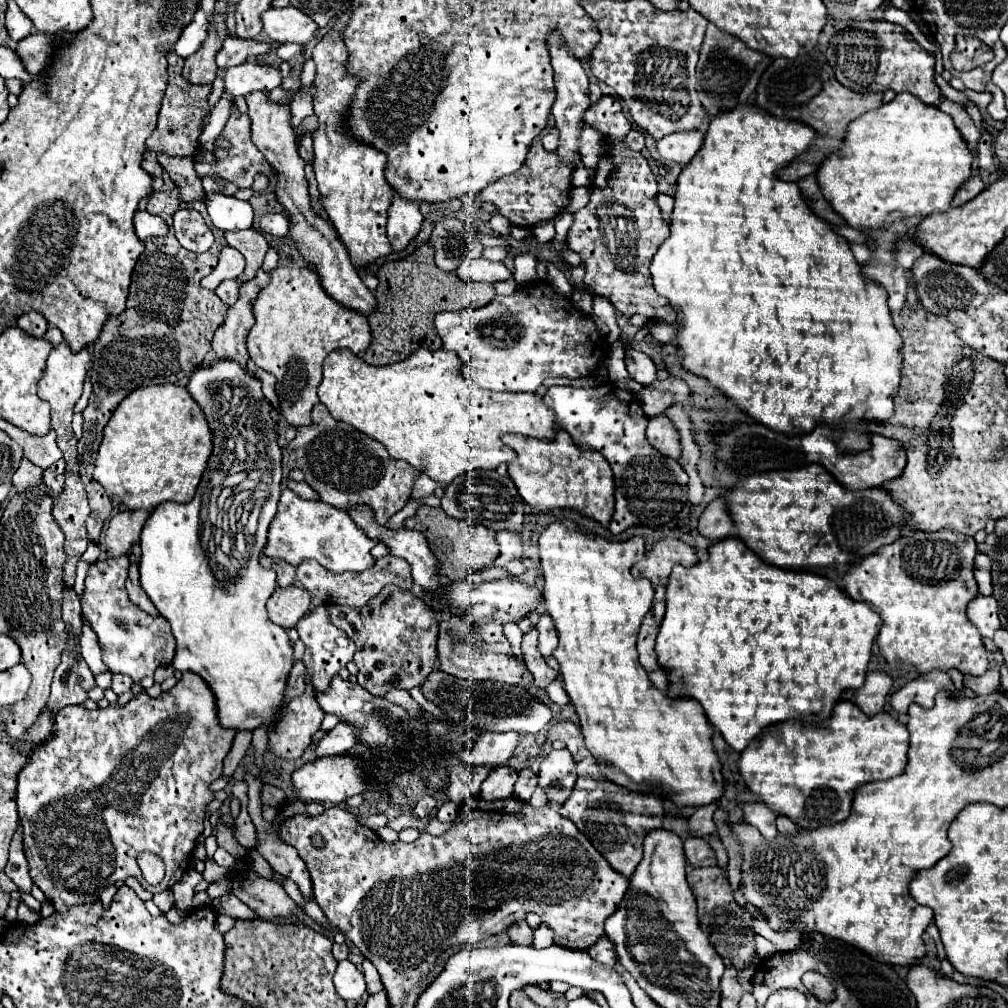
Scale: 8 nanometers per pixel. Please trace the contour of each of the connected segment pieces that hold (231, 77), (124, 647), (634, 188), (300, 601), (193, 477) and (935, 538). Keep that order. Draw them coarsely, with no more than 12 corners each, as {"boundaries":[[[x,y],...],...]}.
{"boundaries":[[[258,62],[220,68],[232,98],[280,86],[280,70]],[[128,556],[94,562],[80,600],[112,674],[172,664],[164,618],[128,600]],[[606,148],[574,214],[584,286],[624,316],[676,322],[648,270],[670,234],[642,152]],[[300,586],[276,588],[270,620],[294,628],[308,612],[310,594]],[[174,384],[114,410],[94,478],[130,510],[190,502],[212,452]],[[910,532],[844,576],[892,668],[988,668],[974,538]]]}

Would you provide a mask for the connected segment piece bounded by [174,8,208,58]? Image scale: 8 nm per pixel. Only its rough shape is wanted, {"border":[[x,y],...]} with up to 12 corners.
{"border":[[200,8],[182,30],[174,52],[188,58],[208,36],[208,18]]}

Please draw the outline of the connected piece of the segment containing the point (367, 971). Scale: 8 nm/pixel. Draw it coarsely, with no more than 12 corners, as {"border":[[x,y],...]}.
{"border":[[370,960],[362,962],[368,994],[382,992],[382,980]]}

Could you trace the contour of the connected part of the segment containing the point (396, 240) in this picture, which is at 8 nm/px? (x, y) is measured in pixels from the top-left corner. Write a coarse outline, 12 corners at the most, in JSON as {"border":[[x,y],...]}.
{"border":[[394,194],[388,238],[404,250],[422,226],[420,204]]}

